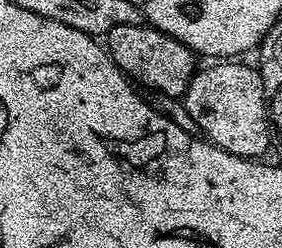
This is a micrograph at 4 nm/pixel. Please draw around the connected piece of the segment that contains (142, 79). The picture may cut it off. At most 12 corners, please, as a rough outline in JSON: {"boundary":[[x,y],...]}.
{"boundary":[[149,24],[111,28],[110,59],[139,87],[181,99],[194,51]]}

